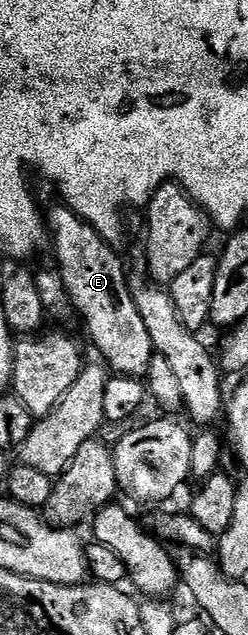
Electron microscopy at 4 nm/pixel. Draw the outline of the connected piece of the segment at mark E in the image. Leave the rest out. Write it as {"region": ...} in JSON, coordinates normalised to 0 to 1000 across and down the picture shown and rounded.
{"region":[[[238,324],[238,328],[218,328],[206,334],[194,334],[194,365],[210,373],[218,372],[218,403],[234,408],[226,413],[226,424],[238,428],[242,438],[254,439],[254,447],[270,457],[270,466],[294,479],[294,490],[302,493],[331,496],[331,510],[347,515],[347,523],[363,528],[363,535],[379,540],[379,548],[399,554],[407,572],[423,573],[431,581],[448,587],[472,589],[480,592],[548,592],[560,595],[585,594],[597,576],[605,575],[605,567],[625,561],[621,546],[613,545],[613,532],[597,532],[597,520],[581,515],[581,504],[565,501],[565,491],[548,488],[548,476],[540,474],[540,461],[532,458],[528,449],[508,449],[508,428],[492,424],[492,409],[472,403],[464,392],[452,389],[431,378],[399,369],[371,357],[371,354],[351,353],[347,348],[327,346],[286,328],[262,324]]]}

